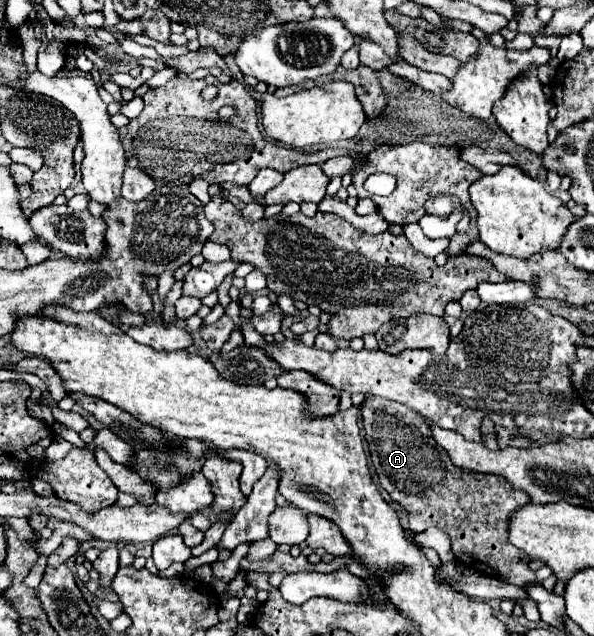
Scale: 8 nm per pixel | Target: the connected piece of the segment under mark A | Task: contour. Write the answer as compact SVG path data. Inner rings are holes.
M370 397L362 405L362 425L380 485L408 513L408 529L414 535L428 527L440 527L450 535L458 563L522 589L538 583L536 573L528 567L530 557L508 541L510 513L530 503L528 493L514 489L510 481L494 473L458 469L430 437L424 417L406 405Z

